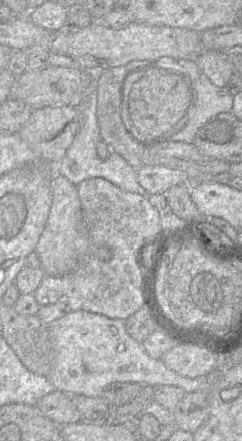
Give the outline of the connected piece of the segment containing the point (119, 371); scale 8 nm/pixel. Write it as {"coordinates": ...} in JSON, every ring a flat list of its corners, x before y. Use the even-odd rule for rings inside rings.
{"coordinates":[[71,311,49,324,49,332,54,347,54,361,48,378,55,390,72,396,101,396,104,389,113,383,137,383,148,386,177,386,185,393,210,390,210,377,183,377,170,370,161,359,151,358,142,342,136,341,126,331,125,320,112,319,102,314,88,311]]}

